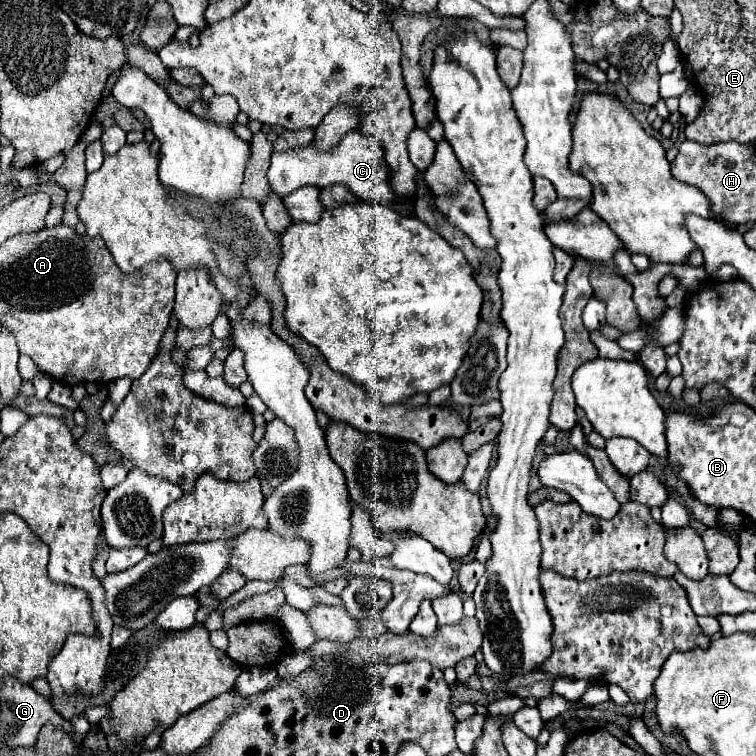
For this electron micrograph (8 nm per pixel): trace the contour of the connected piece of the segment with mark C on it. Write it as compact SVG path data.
M353 130L339 142L339 146L335 146L331 150L303 146L303 148L293 148L287 152L273 152L267 180L269 180L269 188L279 198L285 198L287 194L295 192L297 188L303 188L303 186L327 188L327 186L343 184L359 200L373 200L373 202L391 206L395 200L395 194L393 194L391 186L387 184L387 174L389 174L389 168L385 162L381 142L377 142L373 136Z

